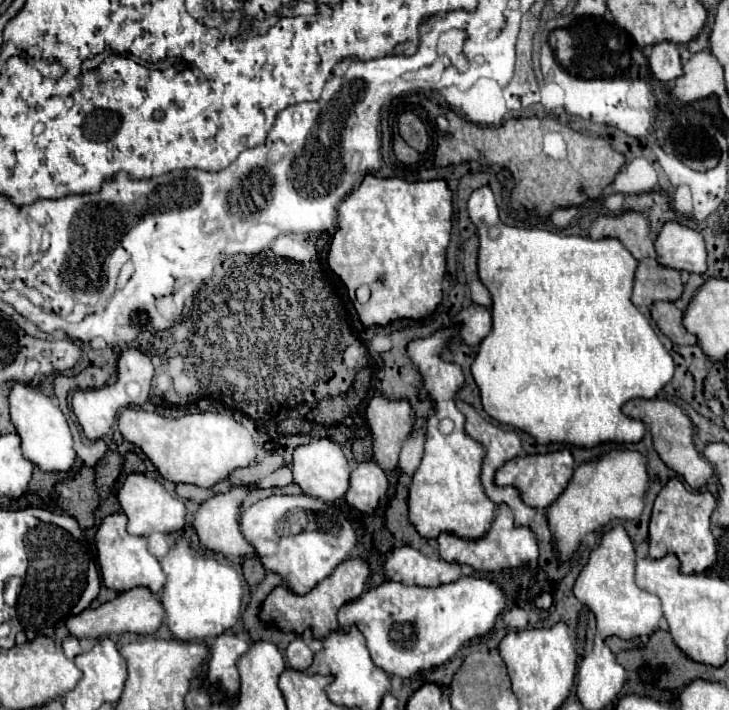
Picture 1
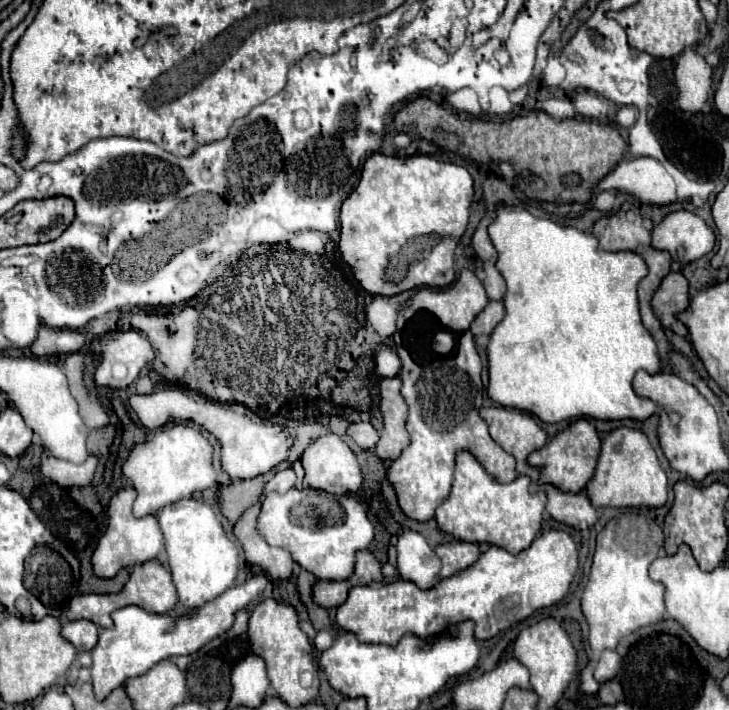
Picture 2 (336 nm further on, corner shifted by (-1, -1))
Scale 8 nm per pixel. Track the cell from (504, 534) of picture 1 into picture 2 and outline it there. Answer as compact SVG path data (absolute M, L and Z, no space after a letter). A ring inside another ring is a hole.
M470 452L456 456L456 472L450 496L436 508L436 522L442 532L464 542L488 542L508 552L522 552L540 532L546 496L528 492L530 478L518 476L510 484L498 484Z

